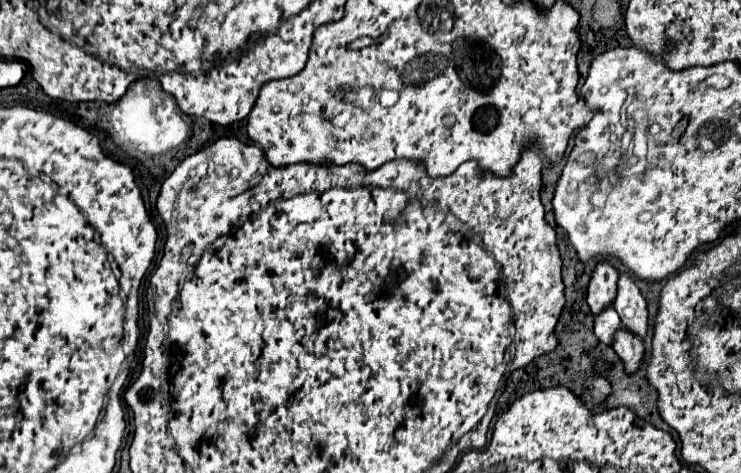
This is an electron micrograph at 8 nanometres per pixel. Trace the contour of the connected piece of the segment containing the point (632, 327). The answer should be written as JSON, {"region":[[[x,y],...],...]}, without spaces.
{"region":[[[620,274],[618,280],[618,296],[616,296],[616,304],[614,304],[616,312],[622,318],[622,326],[626,330],[630,330],[632,334],[644,338],[648,332],[648,308],[646,308],[646,300],[640,294],[638,286],[634,284],[634,280],[626,274]]]}

